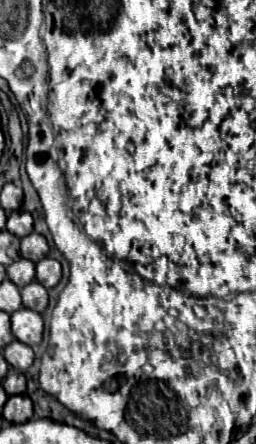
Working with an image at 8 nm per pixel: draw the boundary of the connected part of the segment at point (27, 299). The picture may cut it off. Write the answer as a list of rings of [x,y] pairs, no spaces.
[[[32,281],[26,287],[22,287],[20,295],[22,295],[22,305],[36,313],[42,313],[48,305],[48,293],[38,281]]]

